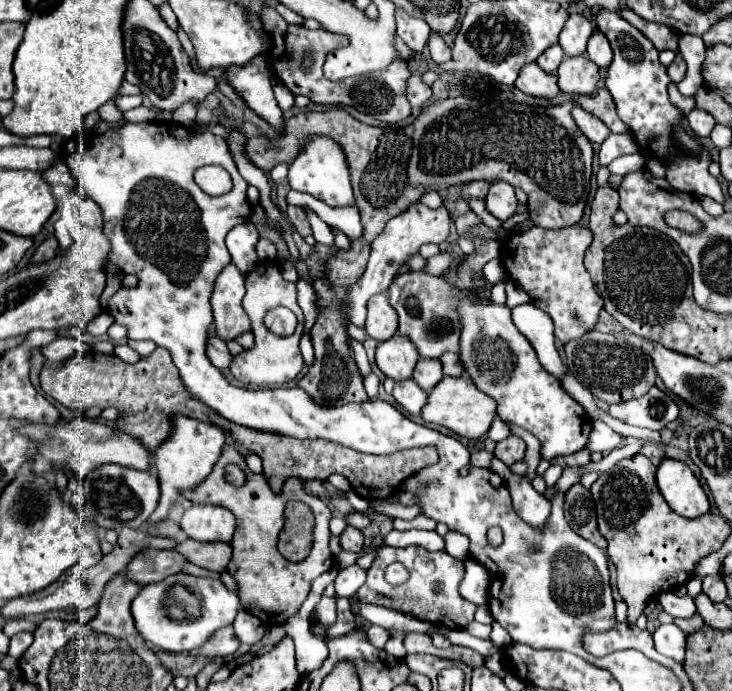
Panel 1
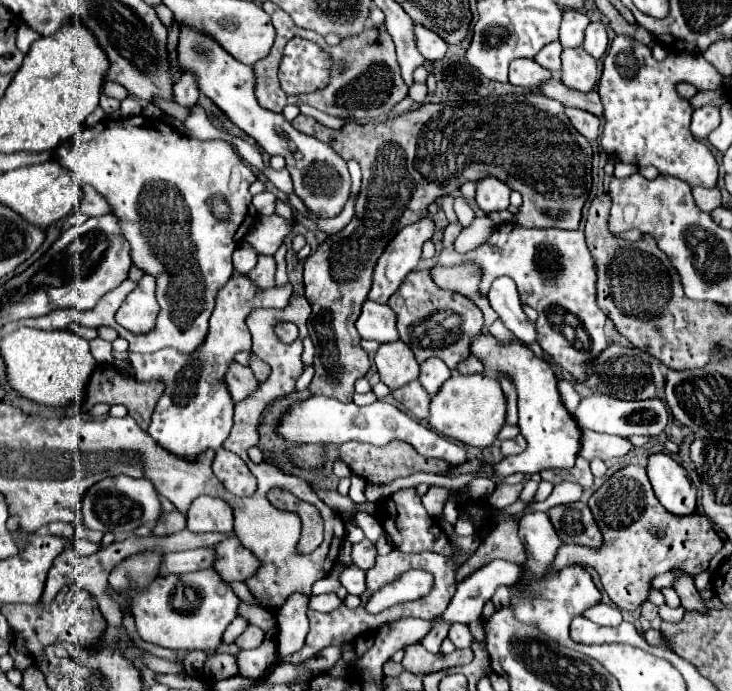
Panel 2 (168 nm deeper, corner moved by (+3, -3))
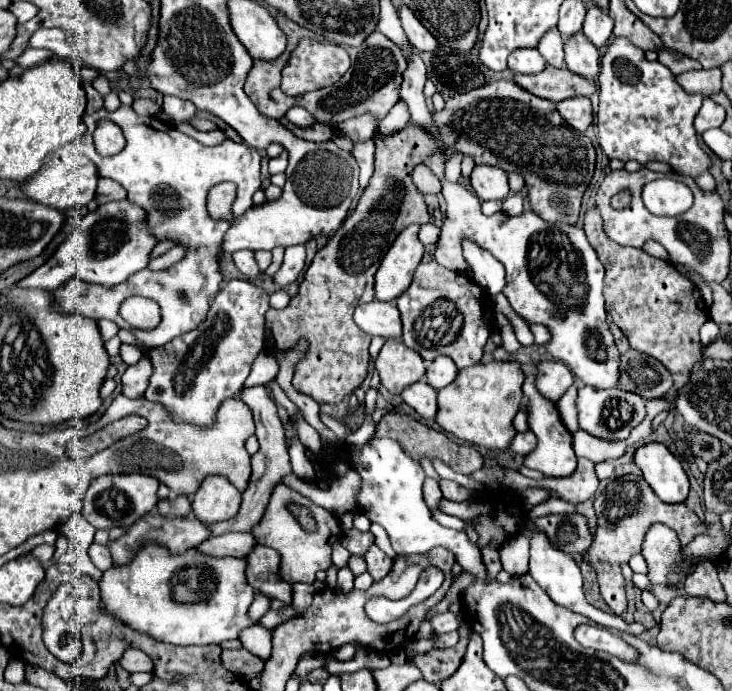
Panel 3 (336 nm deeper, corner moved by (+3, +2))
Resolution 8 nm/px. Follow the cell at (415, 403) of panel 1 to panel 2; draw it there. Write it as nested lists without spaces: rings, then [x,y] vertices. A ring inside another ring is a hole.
[[[418,380],[398,388],[392,392],[392,396],[396,398],[398,404],[402,404],[414,418],[418,420],[426,420],[428,418],[428,402],[430,402],[430,394],[420,386]]]

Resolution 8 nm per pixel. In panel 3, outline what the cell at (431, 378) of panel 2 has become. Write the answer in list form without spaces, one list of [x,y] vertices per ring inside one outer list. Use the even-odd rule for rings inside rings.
[[[436,357],[426,369],[426,381],[436,391],[450,385],[456,379],[456,375],[458,375],[458,369],[456,369],[454,361],[448,359],[448,357]]]

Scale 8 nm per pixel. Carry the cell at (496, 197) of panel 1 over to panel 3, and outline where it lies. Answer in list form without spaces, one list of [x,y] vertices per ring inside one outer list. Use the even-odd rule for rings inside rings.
[[[476,165],[470,175],[470,183],[482,201],[506,199],[508,195],[508,175],[506,171],[500,171],[500,167]]]

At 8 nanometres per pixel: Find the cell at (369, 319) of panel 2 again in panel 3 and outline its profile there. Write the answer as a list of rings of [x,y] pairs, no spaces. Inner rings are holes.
[[[372,301],[372,303],[364,303],[356,307],[354,321],[368,335],[378,335],[384,339],[402,335],[400,311],[392,301],[388,303]]]

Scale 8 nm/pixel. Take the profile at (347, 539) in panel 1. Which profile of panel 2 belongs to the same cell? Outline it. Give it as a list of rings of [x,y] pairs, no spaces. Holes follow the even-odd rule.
[[[364,538],[362,542],[358,542],[358,544],[352,546],[352,562],[358,568],[362,568],[362,570],[372,568],[374,558],[376,558],[376,548],[374,548],[374,544],[370,540]]]

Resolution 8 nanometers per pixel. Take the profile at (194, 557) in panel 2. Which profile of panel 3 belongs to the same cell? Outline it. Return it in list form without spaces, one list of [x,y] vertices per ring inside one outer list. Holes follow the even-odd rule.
[[[224,533],[208,539],[208,543],[200,543],[200,551],[212,557],[246,557],[256,545],[254,535],[250,533]]]

